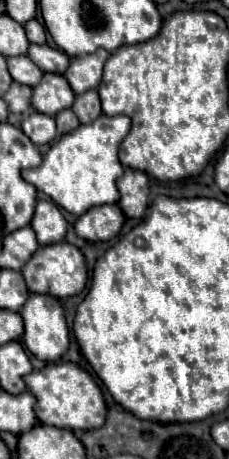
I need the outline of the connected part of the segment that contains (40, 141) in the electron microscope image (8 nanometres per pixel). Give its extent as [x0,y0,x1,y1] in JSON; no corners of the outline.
[20,113,56,145]

